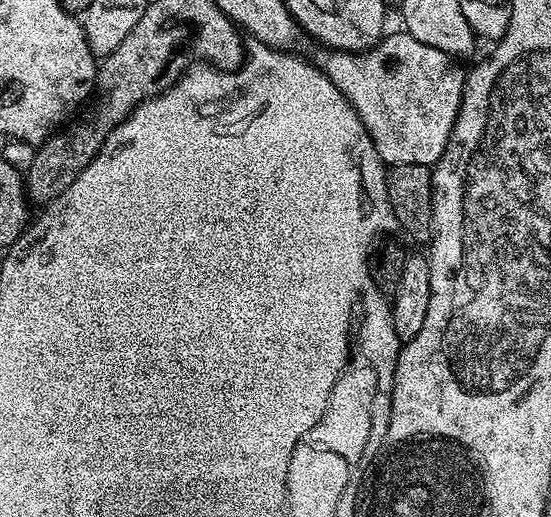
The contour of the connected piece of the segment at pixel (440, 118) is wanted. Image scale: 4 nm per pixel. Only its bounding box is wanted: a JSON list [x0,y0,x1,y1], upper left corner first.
[320,33,467,167]

